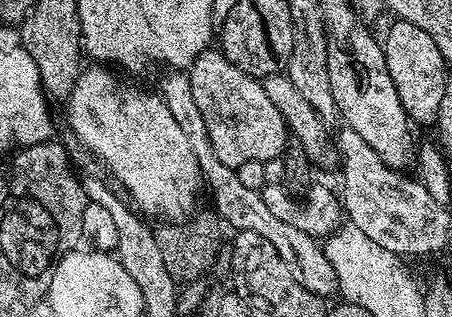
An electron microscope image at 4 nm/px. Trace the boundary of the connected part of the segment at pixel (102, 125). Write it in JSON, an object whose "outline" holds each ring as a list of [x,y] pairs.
{"outline":[[[90,65],[82,70],[82,76],[76,81],[76,85],[72,89],[68,102],[65,104],[66,115],[70,118],[69,130],[80,140],[85,150],[93,153],[99,160],[101,160],[105,170],[112,173],[113,177],[122,185],[124,192],[129,200],[135,205],[135,208],[141,214],[154,215],[166,221],[180,221],[188,216],[191,216],[197,208],[198,193],[202,190],[204,180],[202,178],[202,171],[199,168],[199,163],[196,161],[195,154],[192,153],[192,147],[188,143],[188,139],[184,134],[180,125],[173,119],[172,113],[168,110],[167,103],[159,94],[154,94],[136,87],[123,87],[122,84],[116,81],[115,75],[110,72],[107,66],[104,65]]]}

